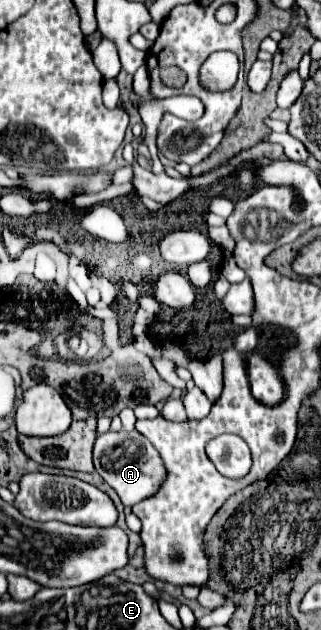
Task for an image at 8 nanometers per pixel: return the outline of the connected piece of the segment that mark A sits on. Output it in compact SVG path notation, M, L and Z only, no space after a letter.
M110 430L106 434L100 434L94 444L94 468L104 478L104 482L108 482L116 490L124 506L134 506L138 500L152 496L166 476L158 452L154 452L152 444L136 430L132 432Z

